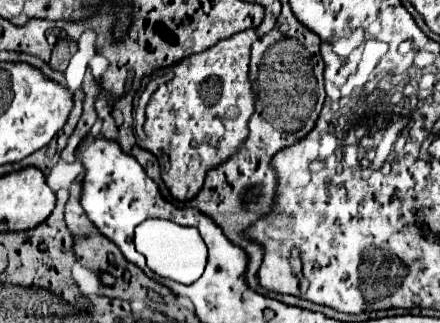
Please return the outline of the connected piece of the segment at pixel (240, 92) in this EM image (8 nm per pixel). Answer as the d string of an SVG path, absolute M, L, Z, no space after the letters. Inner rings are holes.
M220 41L210 51L192 55L174 67L174 77L162 83L146 107L144 139L136 143L162 161L162 181L176 201L190 201L204 185L206 173L236 155L248 137L248 121L254 113L254 95L248 79L252 41Z

